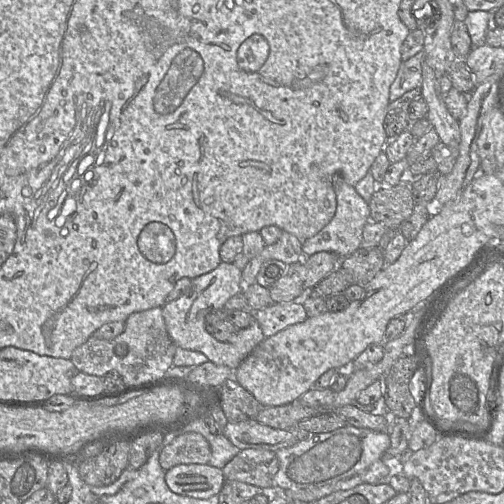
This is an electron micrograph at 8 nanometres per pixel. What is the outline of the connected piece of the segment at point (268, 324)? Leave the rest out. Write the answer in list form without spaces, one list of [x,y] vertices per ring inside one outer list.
[[[302,300],[274,303],[254,311],[254,319],[259,323],[265,338],[290,325],[302,323],[307,318]]]

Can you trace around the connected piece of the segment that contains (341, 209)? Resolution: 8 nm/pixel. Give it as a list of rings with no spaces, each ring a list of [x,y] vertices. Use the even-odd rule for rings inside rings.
[[[335,173],[332,178],[332,185],[337,199],[336,212],[330,222],[316,235],[302,242],[304,257],[321,251],[334,253],[340,258],[351,255],[362,245],[363,228],[371,220],[369,203],[357,193],[355,187],[346,183],[340,174]]]

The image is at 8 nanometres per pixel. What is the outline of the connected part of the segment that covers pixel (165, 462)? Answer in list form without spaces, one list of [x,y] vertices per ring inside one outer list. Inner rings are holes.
[[[187,432],[175,437],[162,449],[159,463],[167,471],[180,464],[208,464],[210,456],[208,441],[199,433]]]

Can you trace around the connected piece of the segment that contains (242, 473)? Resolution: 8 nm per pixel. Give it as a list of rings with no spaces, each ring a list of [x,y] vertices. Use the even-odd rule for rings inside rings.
[[[243,449],[222,468],[225,480],[237,480],[250,485],[265,488],[273,487],[273,478],[279,470],[276,453],[266,449]]]

